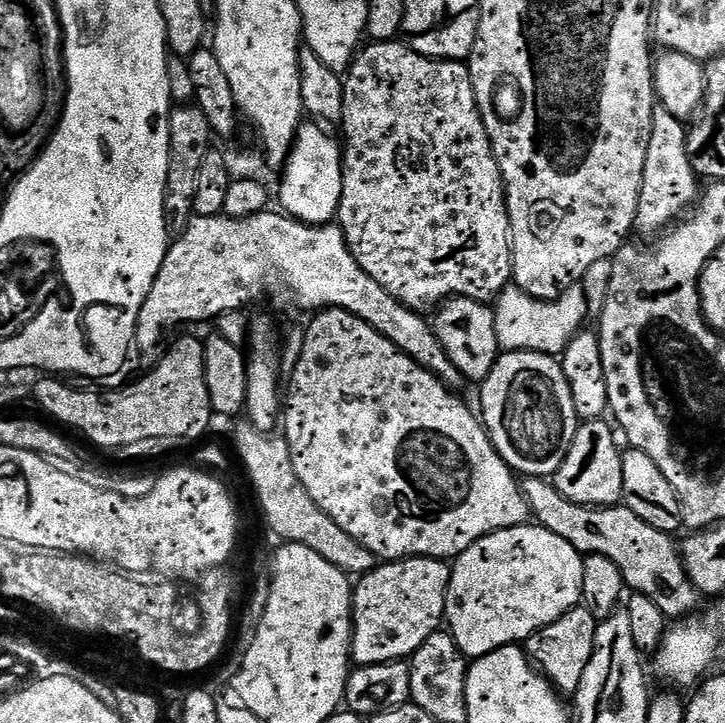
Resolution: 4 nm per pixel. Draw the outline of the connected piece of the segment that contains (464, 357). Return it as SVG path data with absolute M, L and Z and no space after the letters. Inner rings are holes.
M453 298L435 313L436 337L450 362L464 375L465 381L482 382L502 355L498 334L494 330L496 321L493 309L479 300ZM437 315L437 316L436 316Z

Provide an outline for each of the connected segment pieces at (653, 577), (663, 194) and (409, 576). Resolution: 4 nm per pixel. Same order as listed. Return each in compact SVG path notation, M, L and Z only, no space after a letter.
M548 478L525 479L522 487L529 511L539 527L558 534L558 538L566 538L566 542L584 556L602 554L602 558L610 558L610 562L618 566L625 585L633 593L653 600L664 617L684 618L695 613L692 611L702 597L690 582L681 549L669 533L654 530L654 526L642 522L634 510L623 506L591 508L570 502Z
M657 106L650 130L650 150L646 150L646 170L642 178L642 194L638 198L635 231L652 237L663 233L697 203L701 192L701 181L694 166L690 166L685 125L674 118L670 110Z
M409 556L406 560L394 560L381 563L372 569L371 572L365 572L363 576L355 581L352 590L352 654L351 663L356 666L374 666L375 664L385 664L391 660L407 661L430 638L430 634L437 631L445 623L444 607L446 606L446 594L448 593L448 583L452 577L452 569L445 561L435 560L432 556Z

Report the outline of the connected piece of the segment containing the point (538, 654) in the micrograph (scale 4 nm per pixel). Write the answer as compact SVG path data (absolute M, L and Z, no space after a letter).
M577 606L562 614L562 618L550 622L550 626L542 626L542 630L538 630L526 642L529 660L552 683L557 692L575 694L578 690L582 674L586 674L586 666L590 663L590 654L594 654L597 623L590 610Z

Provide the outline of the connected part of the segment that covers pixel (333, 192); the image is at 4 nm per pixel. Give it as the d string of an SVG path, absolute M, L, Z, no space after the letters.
M304 122L300 125L300 131L296 134L296 140L292 143L292 151L288 154L288 160L284 163L280 180L280 204L287 215L293 220L301 220L304 224L327 224L339 213L340 199L342 198L342 182L344 181L344 166L342 163L342 148L331 136L327 127L316 122Z

